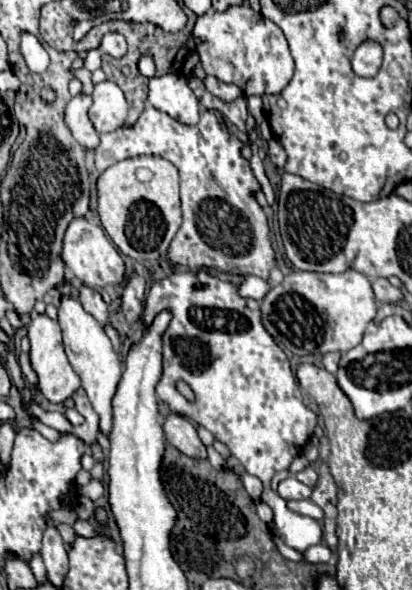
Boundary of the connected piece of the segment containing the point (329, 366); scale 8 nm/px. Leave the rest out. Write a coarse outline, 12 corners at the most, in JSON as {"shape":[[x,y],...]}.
{"shape":[[330,352],[322,358],[328,372],[338,372],[342,352]]}

